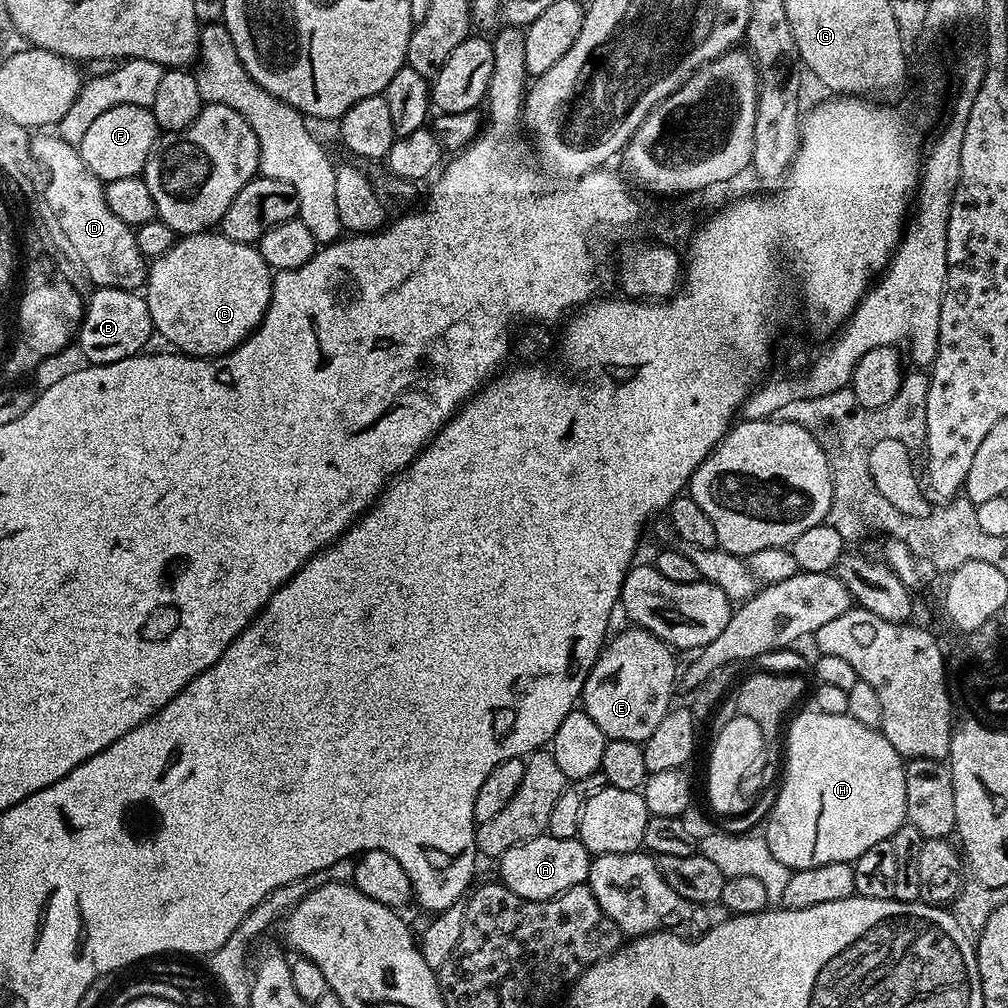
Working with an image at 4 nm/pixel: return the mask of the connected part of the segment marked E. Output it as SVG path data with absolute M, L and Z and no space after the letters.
M628 626L625 632L614 636L605 643L594 666L588 670L582 711L594 718L598 730L602 730L608 740L643 745L673 707L672 691L678 680L677 653L665 640L658 639L644 628Z

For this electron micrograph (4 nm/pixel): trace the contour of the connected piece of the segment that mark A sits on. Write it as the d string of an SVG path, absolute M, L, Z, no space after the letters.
M547 834L535 836L518 846L510 846L498 857L500 876L505 888L527 900L552 900L566 890L585 883L593 857L578 838L554 838Z

